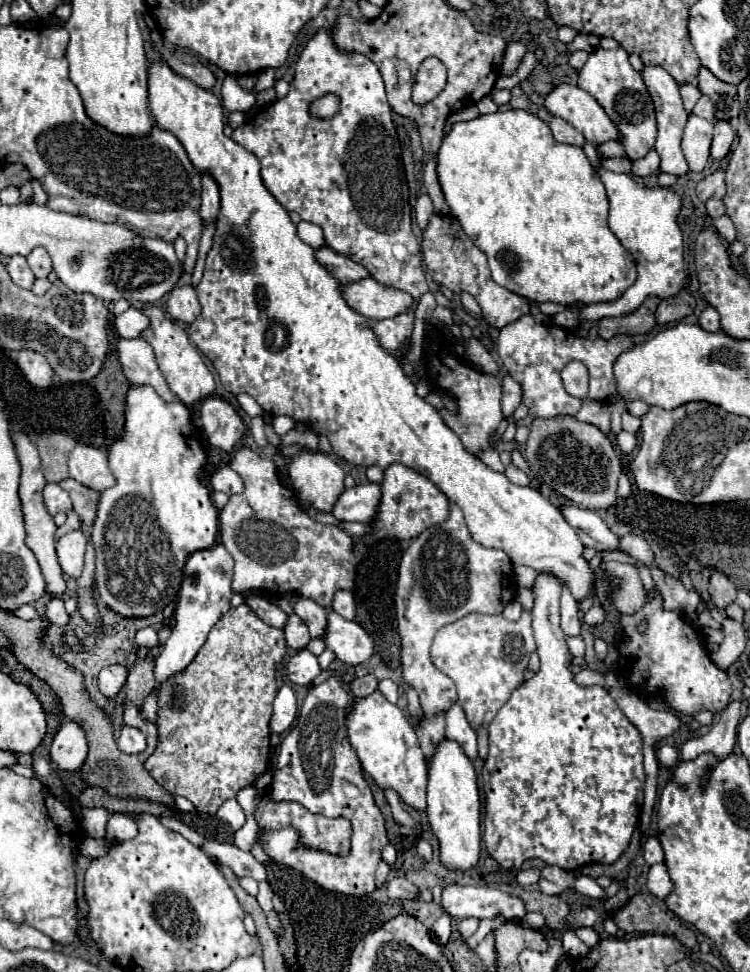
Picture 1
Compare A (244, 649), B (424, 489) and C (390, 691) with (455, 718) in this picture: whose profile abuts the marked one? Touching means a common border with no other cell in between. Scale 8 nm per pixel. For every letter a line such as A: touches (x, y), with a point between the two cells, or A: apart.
A: apart
B: apart
C: apart

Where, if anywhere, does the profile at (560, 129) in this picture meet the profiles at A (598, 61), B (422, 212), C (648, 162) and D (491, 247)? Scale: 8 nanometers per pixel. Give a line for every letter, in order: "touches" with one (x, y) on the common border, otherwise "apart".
A: apart
B: apart
C: apart
D: touches (562, 142)

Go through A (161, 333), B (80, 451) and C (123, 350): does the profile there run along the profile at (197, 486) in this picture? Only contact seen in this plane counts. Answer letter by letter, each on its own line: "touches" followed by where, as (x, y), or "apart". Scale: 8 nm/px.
A: touches (184, 404)
B: touches (112, 474)
C: touches (154, 390)

